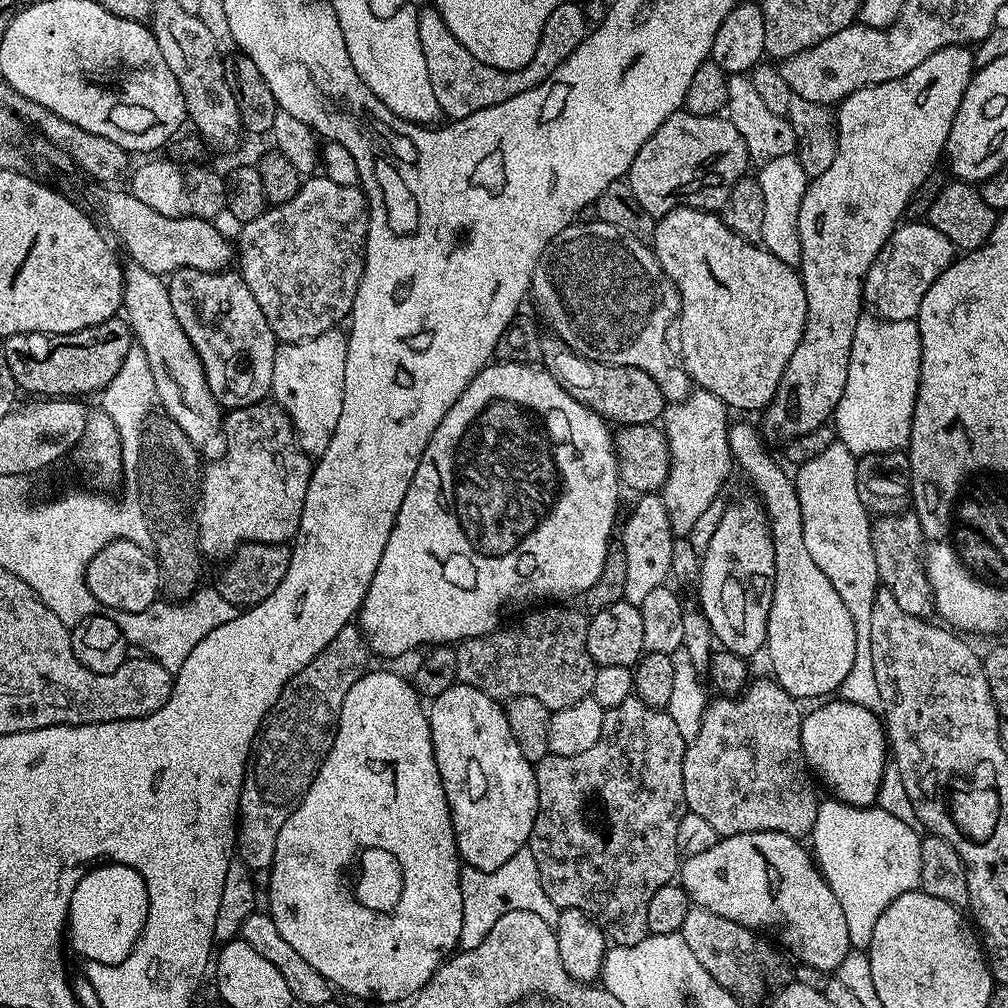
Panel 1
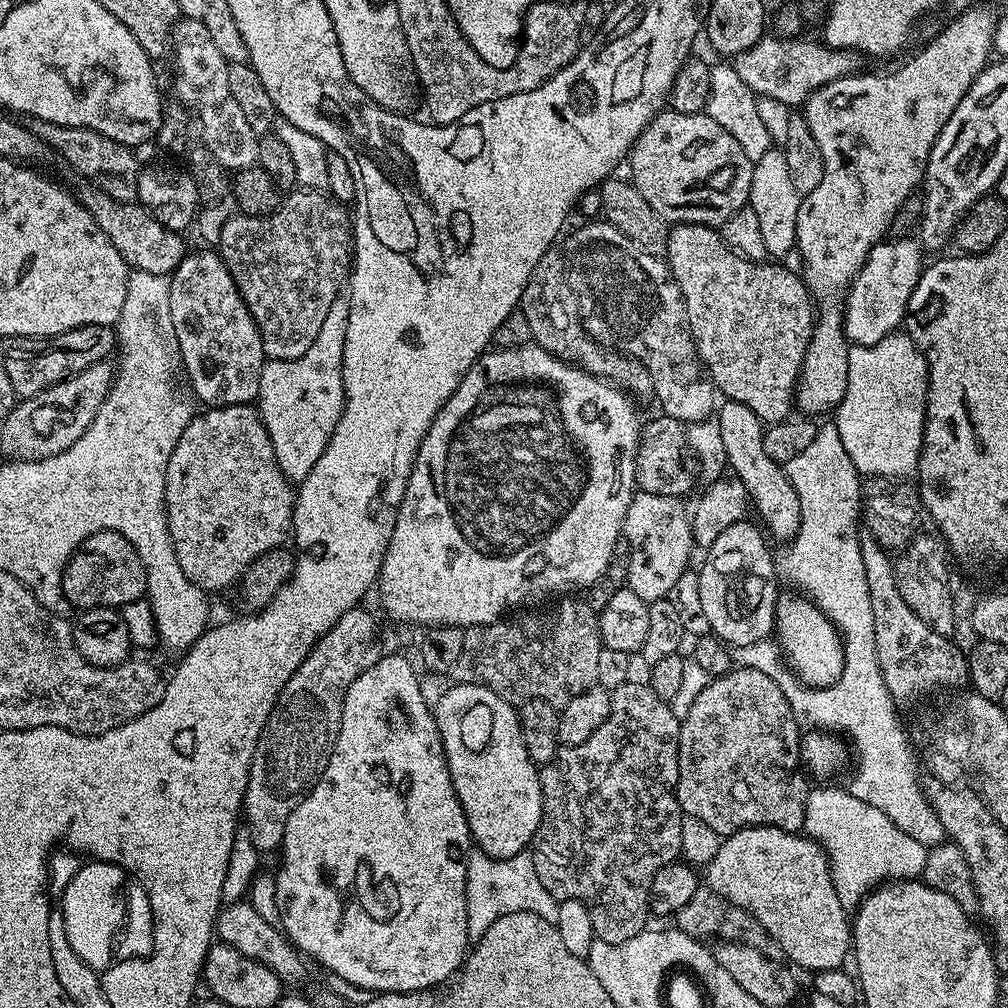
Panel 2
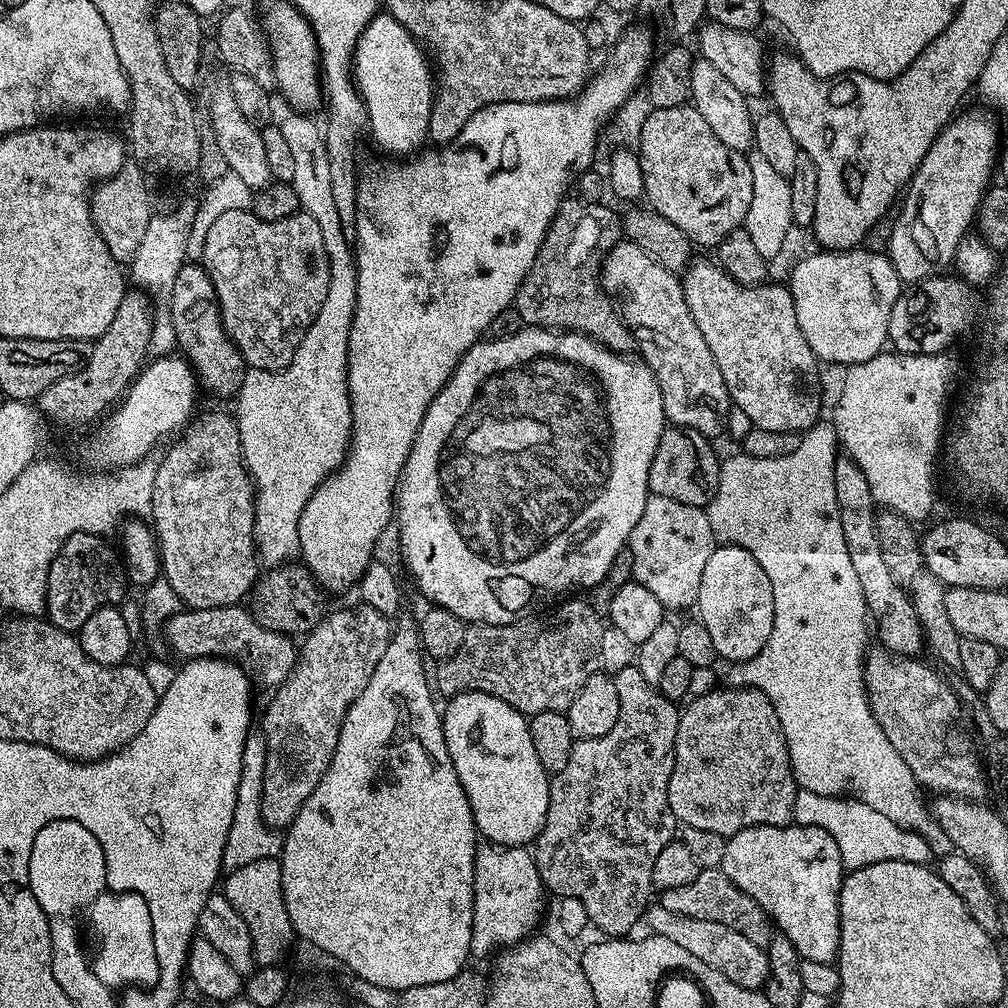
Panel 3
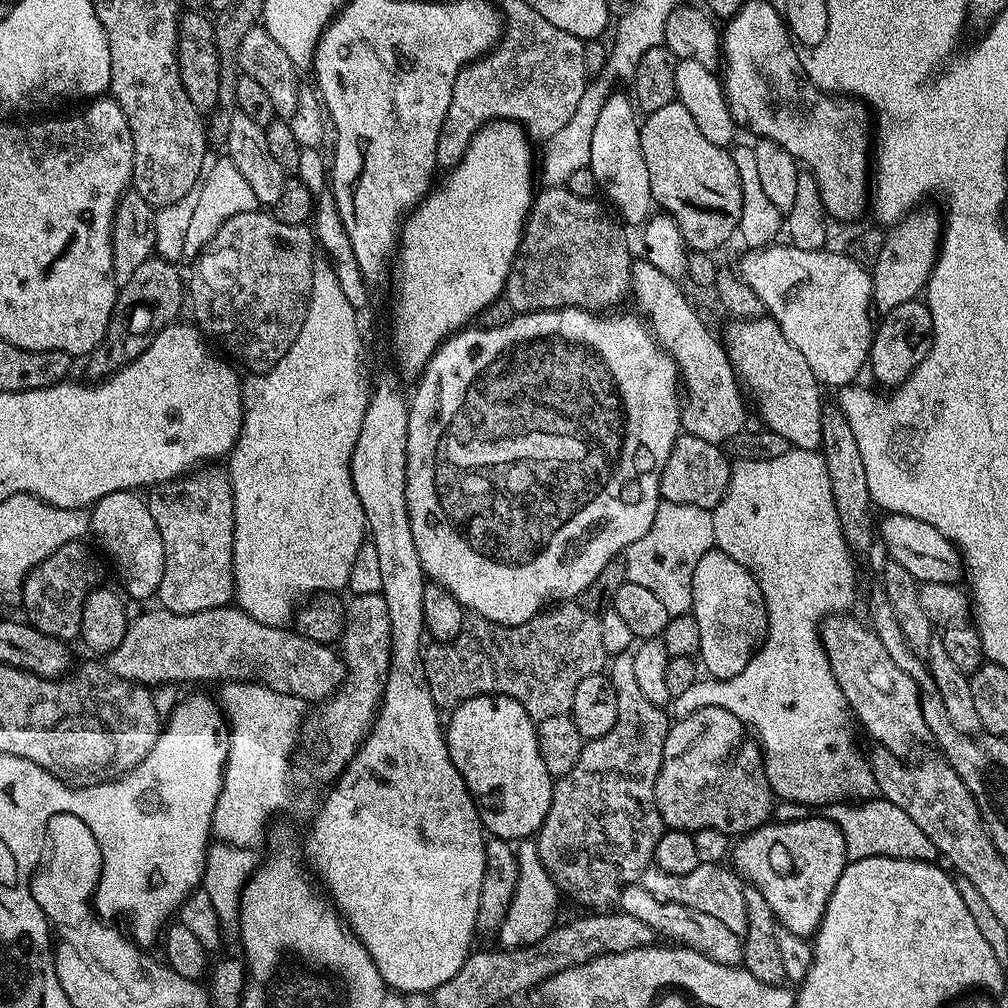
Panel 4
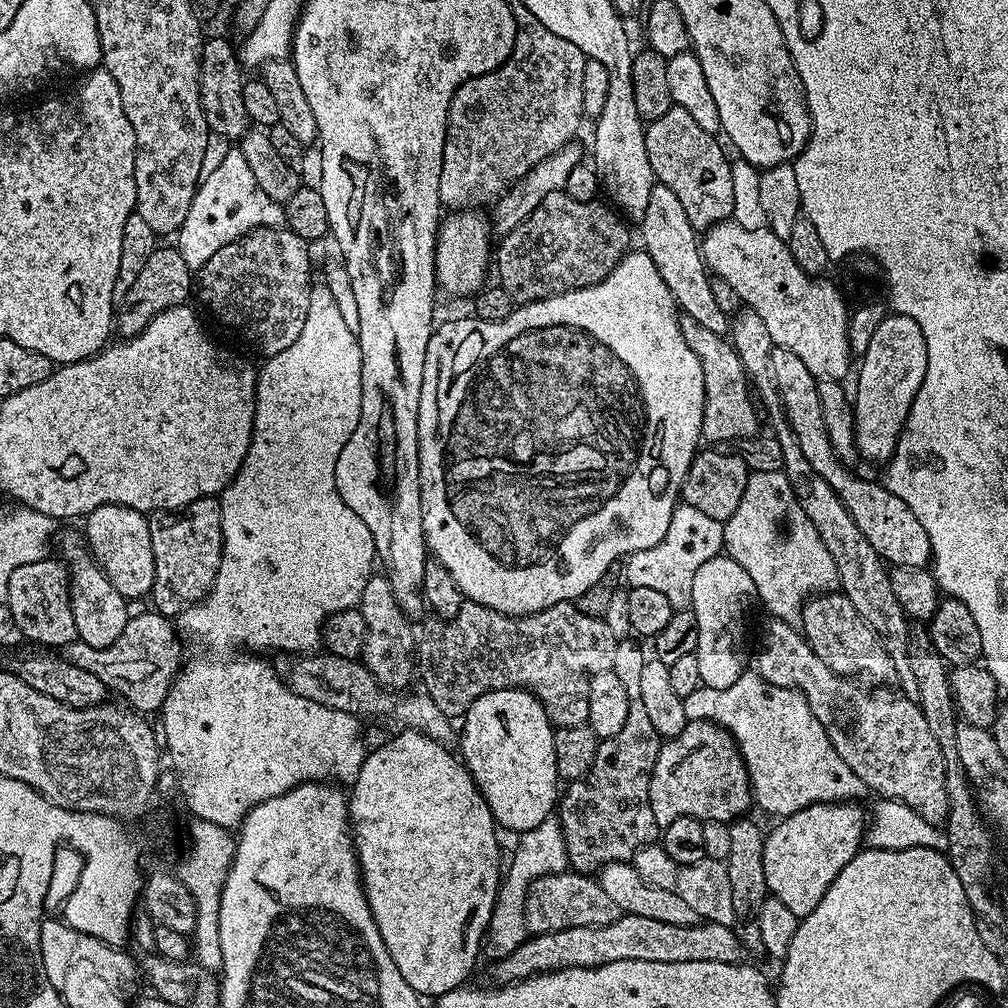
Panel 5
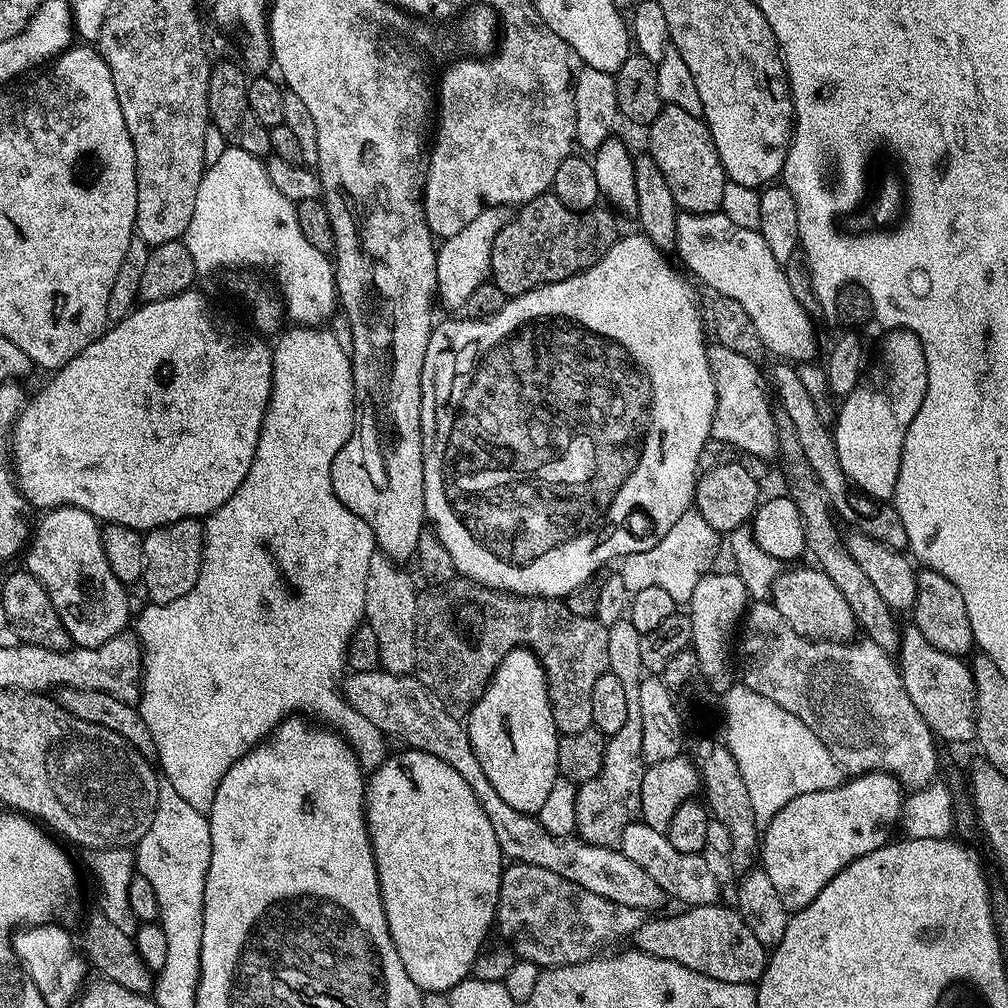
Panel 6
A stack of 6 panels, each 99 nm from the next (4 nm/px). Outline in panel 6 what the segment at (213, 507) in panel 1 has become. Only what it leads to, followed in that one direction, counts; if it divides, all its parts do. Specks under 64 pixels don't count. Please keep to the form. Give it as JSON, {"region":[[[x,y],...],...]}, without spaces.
{"region":[[[189,518],[179,520],[173,524],[167,524],[165,528],[152,528],[143,533],[144,539],[144,568],[142,585],[148,591],[148,600],[154,604],[174,602],[174,598],[182,598],[198,582],[198,574],[202,566],[202,554],[204,553],[204,525],[199,519]]]}

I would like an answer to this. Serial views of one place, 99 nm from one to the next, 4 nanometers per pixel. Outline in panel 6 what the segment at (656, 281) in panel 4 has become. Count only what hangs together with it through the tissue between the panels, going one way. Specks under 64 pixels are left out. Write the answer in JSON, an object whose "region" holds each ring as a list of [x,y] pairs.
{"region":[[[715,342],[708,344],[708,361],[716,395],[711,437],[726,444],[729,449],[737,448],[744,456],[757,456],[765,462],[771,461],[771,456],[773,459],[778,452],[776,412],[774,404],[772,408],[771,402],[768,401],[770,388],[766,383],[765,373],[764,376],[760,373],[761,365],[734,350],[726,350],[726,346]]]}

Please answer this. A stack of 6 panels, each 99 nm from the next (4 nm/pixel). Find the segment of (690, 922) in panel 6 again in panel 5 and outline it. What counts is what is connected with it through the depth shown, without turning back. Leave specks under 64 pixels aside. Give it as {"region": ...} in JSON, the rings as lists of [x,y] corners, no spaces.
{"region":[[[622,914],[606,926],[574,926],[570,930],[529,935],[514,954],[491,965],[497,985],[528,980],[541,972],[557,972],[563,968],[597,968],[610,962],[724,962],[738,964],[745,959],[744,946],[732,928],[721,924],[697,922],[690,926],[674,926],[674,922],[658,922]]]}

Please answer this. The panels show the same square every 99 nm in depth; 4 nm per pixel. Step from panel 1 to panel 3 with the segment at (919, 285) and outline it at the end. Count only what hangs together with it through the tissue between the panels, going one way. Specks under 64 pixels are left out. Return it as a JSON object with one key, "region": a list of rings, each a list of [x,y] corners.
{"region":[[[857,246],[847,252],[816,250],[813,256],[793,266],[792,277],[786,280],[786,287],[794,298],[798,326],[810,344],[810,350],[814,350],[817,361],[825,365],[864,366],[875,361],[872,359],[883,350],[884,344],[886,348],[889,343],[890,310],[894,310],[894,302],[898,302],[902,282],[883,251],[867,252],[864,246]]]}

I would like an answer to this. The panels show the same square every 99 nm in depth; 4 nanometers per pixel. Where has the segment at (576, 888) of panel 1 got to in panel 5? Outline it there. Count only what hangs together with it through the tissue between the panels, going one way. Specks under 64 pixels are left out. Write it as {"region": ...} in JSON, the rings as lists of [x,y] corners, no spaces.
{"region":[[[624,638],[617,643],[611,671],[618,674],[622,686],[626,686],[626,698],[630,698],[626,722],[618,734],[597,743],[590,770],[581,780],[571,781],[558,800],[568,863],[575,871],[585,874],[595,873],[606,864],[631,861],[639,848],[653,843],[662,832],[654,822],[654,810],[650,810],[648,797],[662,737],[654,730],[642,702],[640,683],[646,653],[635,642],[635,639]]]}

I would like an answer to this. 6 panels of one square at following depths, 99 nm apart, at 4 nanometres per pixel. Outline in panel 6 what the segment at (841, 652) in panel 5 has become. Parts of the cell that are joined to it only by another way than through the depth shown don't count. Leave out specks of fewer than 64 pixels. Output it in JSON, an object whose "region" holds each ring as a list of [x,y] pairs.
{"region":[[[794,566],[790,572],[788,570],[781,571],[780,575],[777,576],[776,581],[772,583],[770,589],[770,603],[776,607],[778,614],[782,614],[782,618],[792,629],[797,632],[799,636],[805,636],[808,640],[843,640],[845,642],[851,641],[853,637],[857,635],[858,625],[854,618],[854,610],[850,610],[850,602],[846,602],[846,598],[842,598],[842,590],[838,590],[838,586],[834,586],[834,582],[830,582],[830,578],[824,572],[821,572],[819,568],[815,566],[809,566],[809,568],[796,568],[800,566]]]}

